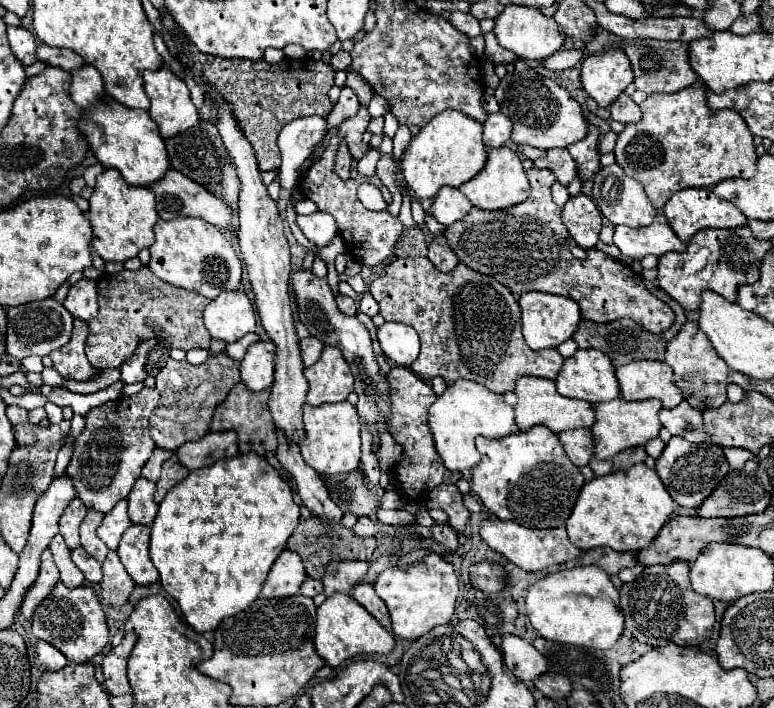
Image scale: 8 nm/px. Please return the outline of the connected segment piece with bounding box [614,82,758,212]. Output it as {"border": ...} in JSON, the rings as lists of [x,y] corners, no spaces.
{"border":[[[696,82],[690,88],[674,94],[650,94],[642,104],[642,120],[636,124],[626,124],[626,128],[618,134],[618,142],[614,148],[616,162],[622,166],[624,174],[638,180],[656,212],[662,212],[668,198],[684,188],[712,188],[726,178],[752,178],[756,172],[756,150],[752,142],[752,134],[746,128],[742,116],[734,110],[710,110],[704,98],[704,84]]]}

